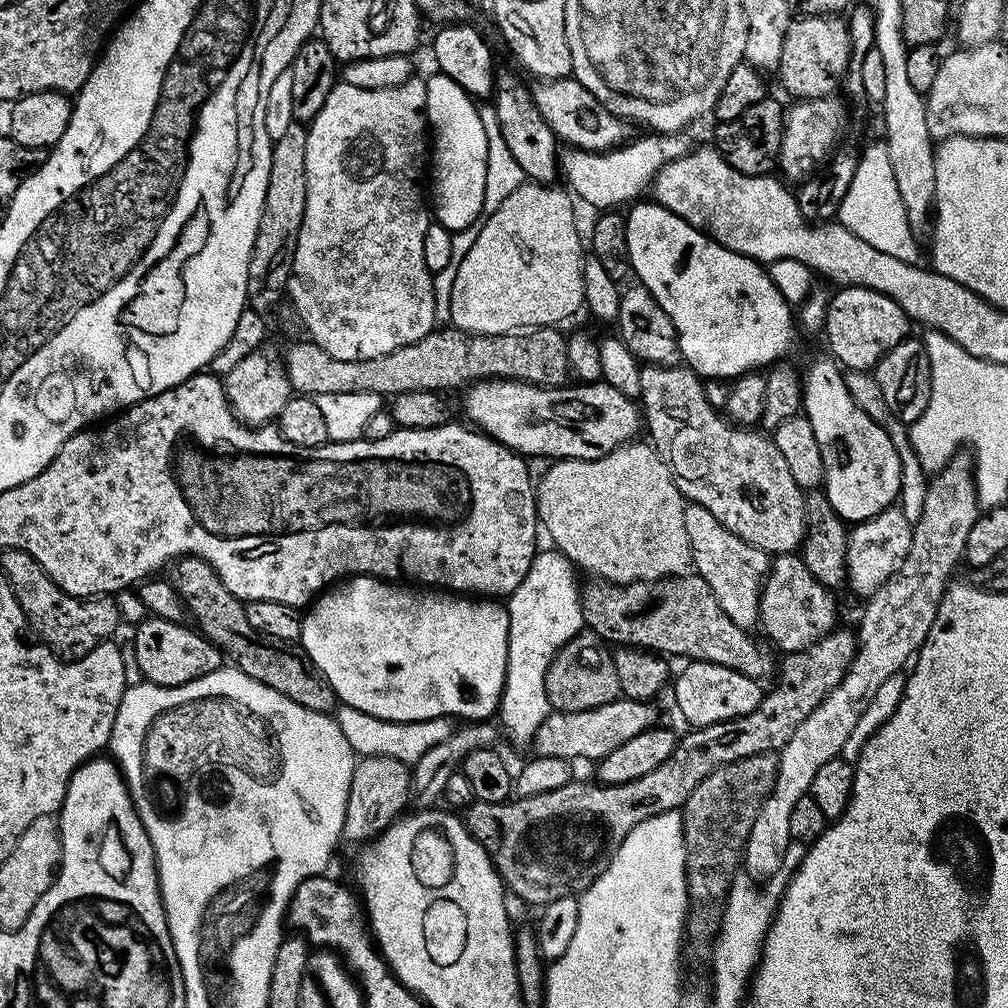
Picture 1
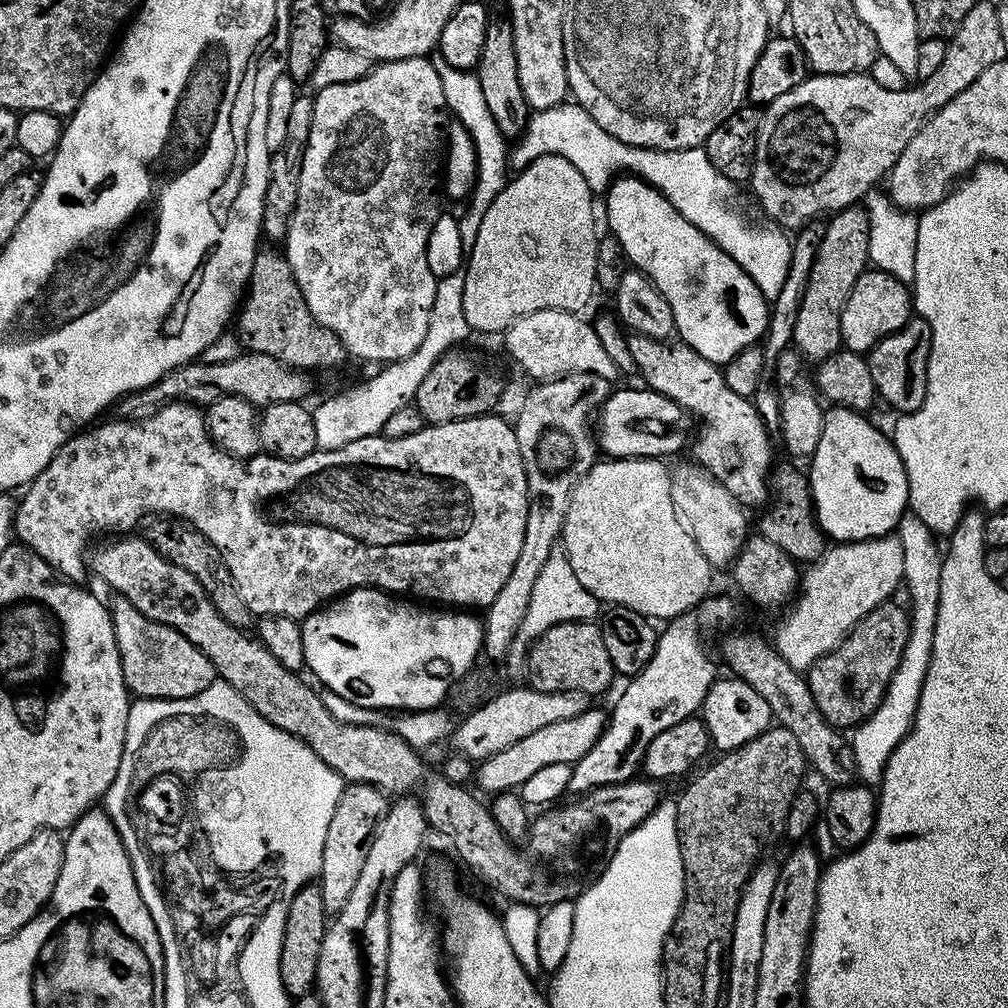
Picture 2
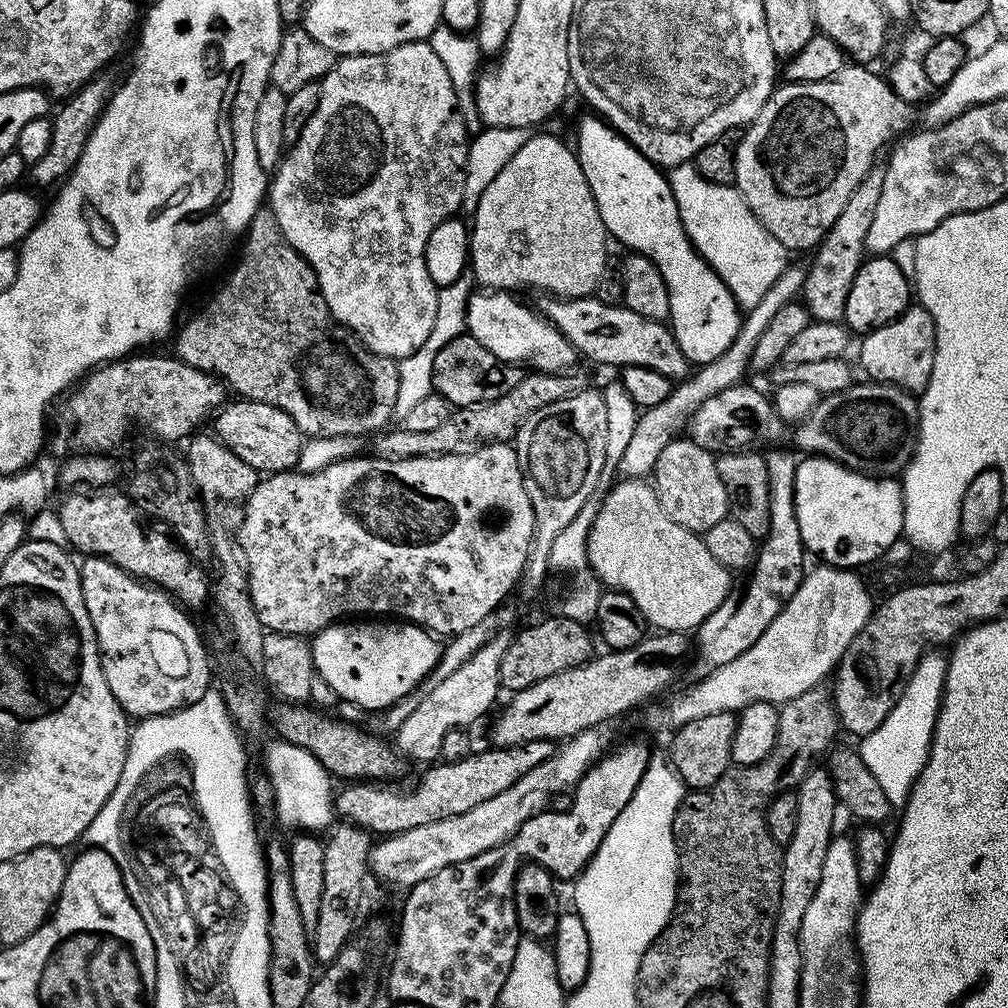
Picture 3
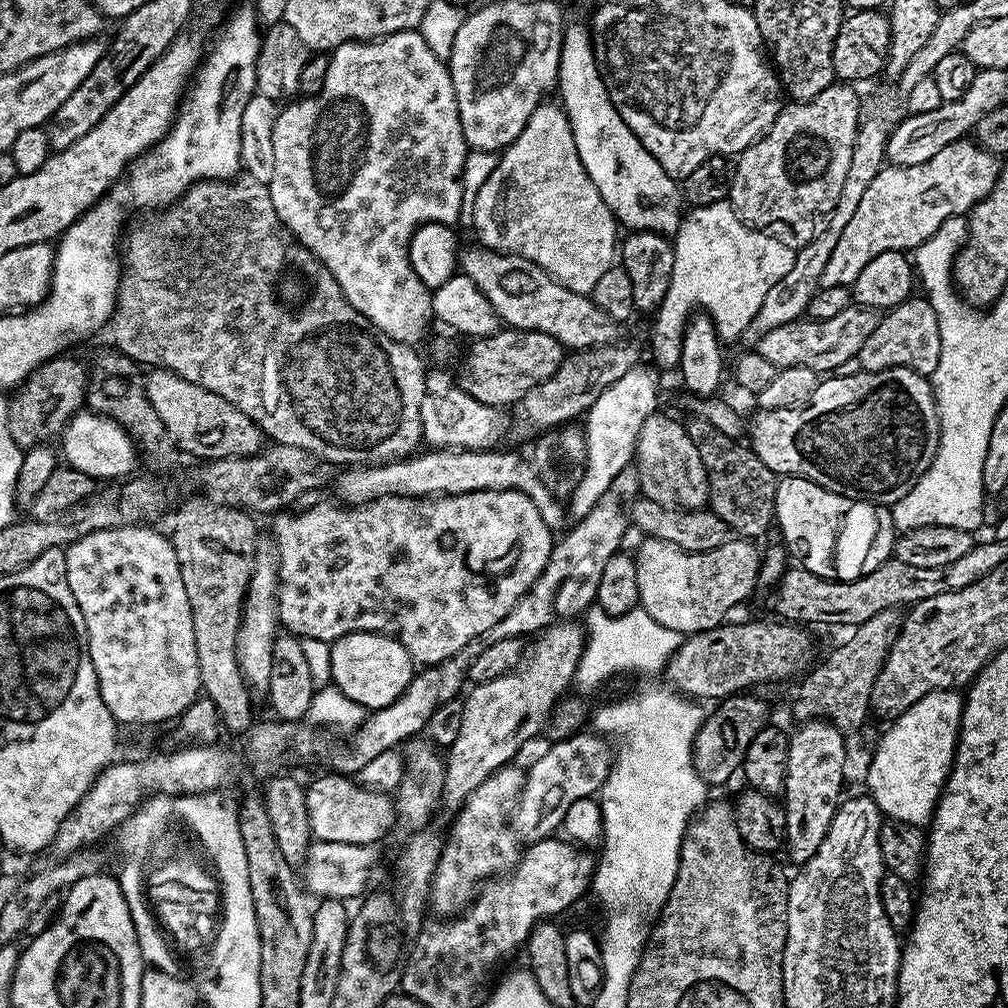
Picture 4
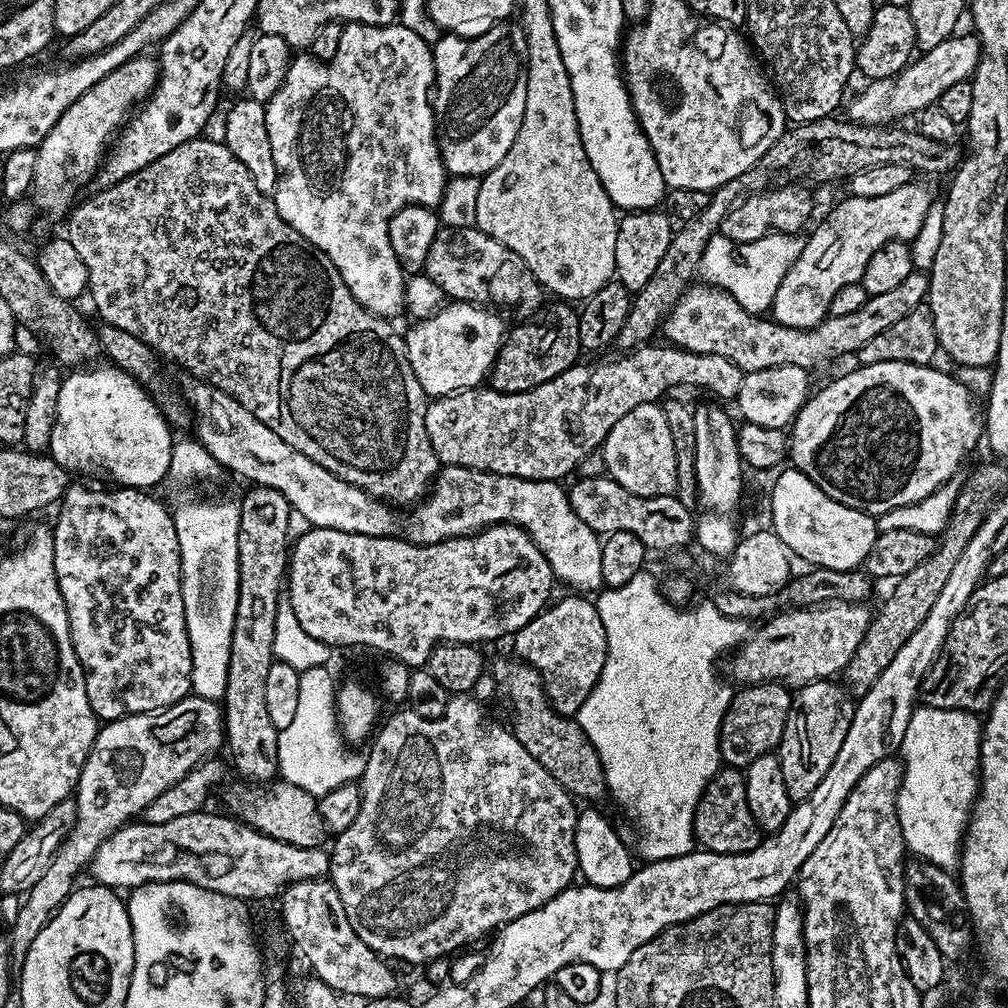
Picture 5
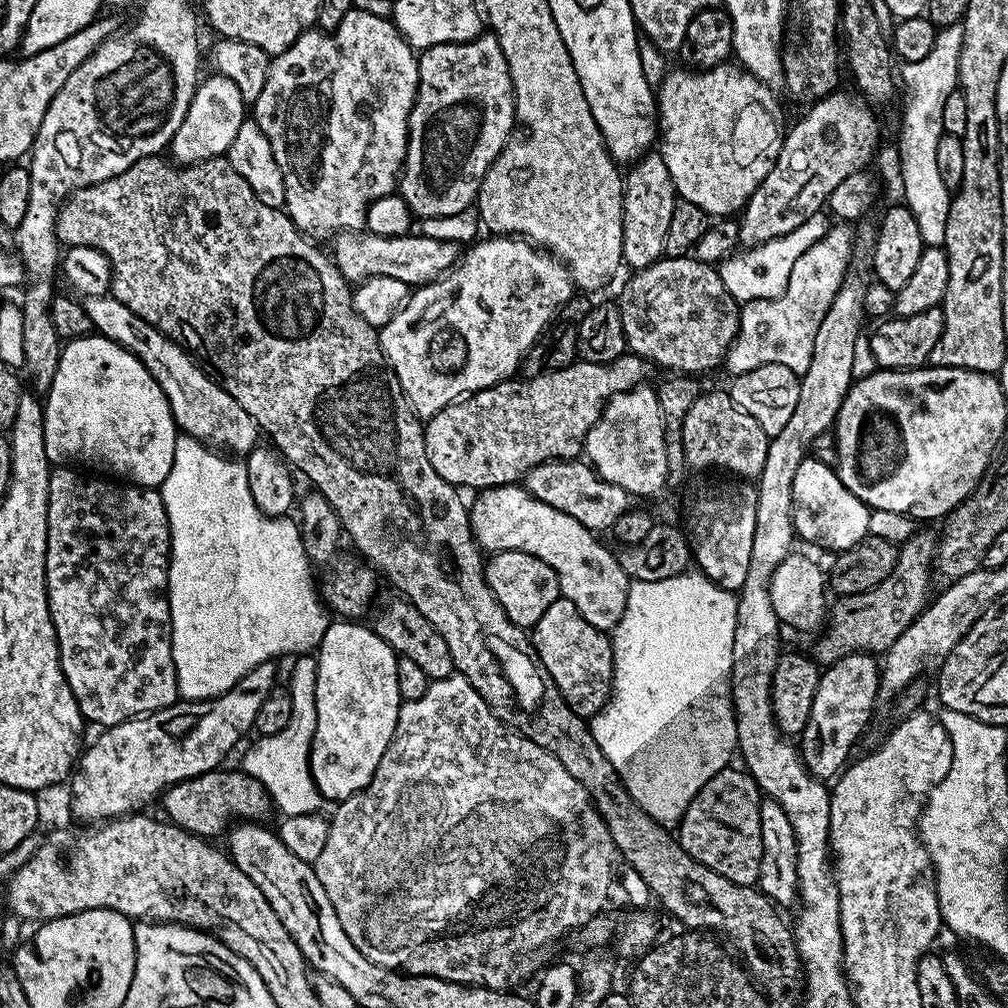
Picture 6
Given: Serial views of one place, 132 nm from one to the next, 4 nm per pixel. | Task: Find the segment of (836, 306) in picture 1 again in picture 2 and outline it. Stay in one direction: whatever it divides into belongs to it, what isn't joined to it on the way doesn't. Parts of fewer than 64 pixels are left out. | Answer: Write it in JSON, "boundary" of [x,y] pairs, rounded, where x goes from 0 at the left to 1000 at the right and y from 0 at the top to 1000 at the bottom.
{"boundary":[[[858,268],[851,280],[847,280],[847,288],[843,288],[839,304],[835,304],[833,340],[844,349],[860,351],[868,341],[875,339],[875,335],[887,331],[887,327],[895,327],[895,323],[899,323],[906,313],[907,295],[902,283],[894,275],[872,268]]]}

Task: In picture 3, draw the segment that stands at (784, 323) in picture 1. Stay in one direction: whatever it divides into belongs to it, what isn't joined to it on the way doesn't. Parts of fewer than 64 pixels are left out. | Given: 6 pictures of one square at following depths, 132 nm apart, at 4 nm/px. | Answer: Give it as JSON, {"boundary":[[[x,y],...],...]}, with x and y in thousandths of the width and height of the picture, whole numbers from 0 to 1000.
{"boundary":[[[582,114],[575,119],[569,150],[575,156],[600,230],[608,239],[616,238],[630,253],[645,256],[657,276],[661,276],[661,288],[665,292],[663,317],[684,362],[708,359],[732,331],[736,320],[734,303],[720,280],[690,251],[679,231],[662,174],[596,116]]]}

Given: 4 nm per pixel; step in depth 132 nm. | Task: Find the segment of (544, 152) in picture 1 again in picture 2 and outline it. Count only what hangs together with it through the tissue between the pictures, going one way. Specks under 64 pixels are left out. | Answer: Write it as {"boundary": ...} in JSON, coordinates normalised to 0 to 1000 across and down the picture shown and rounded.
{"boundary":[[[489,11],[485,15],[484,25],[482,26],[482,42],[478,42],[478,54],[471,65],[470,72],[475,84],[478,85],[479,96],[482,97],[486,112],[494,123],[494,129],[497,130],[501,137],[515,137],[524,123],[526,108],[522,101],[522,93],[518,93],[518,81],[514,77],[514,54],[510,54],[510,26],[508,25],[508,18],[499,11],[496,12]]]}

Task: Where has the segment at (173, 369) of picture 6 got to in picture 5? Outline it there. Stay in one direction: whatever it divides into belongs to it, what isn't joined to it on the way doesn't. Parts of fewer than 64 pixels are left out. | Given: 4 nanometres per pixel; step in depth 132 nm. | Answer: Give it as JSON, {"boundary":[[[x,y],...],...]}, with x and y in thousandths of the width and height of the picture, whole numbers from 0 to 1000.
{"boundary":[[[194,379],[191,382],[186,396],[192,402],[193,412],[194,409],[198,412],[192,433],[219,465],[227,464],[250,476],[246,478],[251,481],[276,486],[290,503],[291,509],[301,510],[304,518],[308,518],[312,524],[330,524],[364,532],[388,532],[398,527],[397,512],[393,509],[396,507],[392,503],[335,474],[327,466],[315,462],[315,458],[304,454],[304,450],[296,450],[292,442],[284,442],[284,438],[280,438],[280,435],[276,435],[268,423],[256,419],[256,415],[252,415],[244,403],[224,390],[206,381]]]}

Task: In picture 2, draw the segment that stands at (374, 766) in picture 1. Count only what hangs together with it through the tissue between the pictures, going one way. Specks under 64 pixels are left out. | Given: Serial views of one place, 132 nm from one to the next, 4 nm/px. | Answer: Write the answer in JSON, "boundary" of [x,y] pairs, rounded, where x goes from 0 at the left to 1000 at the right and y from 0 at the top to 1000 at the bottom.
{"boundary":[[[346,777],[335,792],[331,812],[327,812],[327,819],[323,823],[323,839],[319,839],[319,859],[315,870],[322,906],[332,907],[343,899],[343,891],[347,891],[347,883],[351,883],[355,866],[363,855],[363,847],[367,847],[369,826],[386,801],[386,791],[370,778]]]}

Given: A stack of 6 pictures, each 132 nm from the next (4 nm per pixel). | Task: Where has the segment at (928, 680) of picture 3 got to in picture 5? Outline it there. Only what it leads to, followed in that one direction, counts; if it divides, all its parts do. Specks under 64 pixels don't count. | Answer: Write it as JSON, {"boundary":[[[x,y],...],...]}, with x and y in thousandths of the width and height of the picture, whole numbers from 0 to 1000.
{"boundary":[[[911,700],[905,705],[903,720],[891,743],[897,760],[897,771],[889,793],[889,807],[898,842],[908,850],[939,863],[951,858],[960,811],[972,785],[972,727],[974,714],[969,707],[949,702]]]}

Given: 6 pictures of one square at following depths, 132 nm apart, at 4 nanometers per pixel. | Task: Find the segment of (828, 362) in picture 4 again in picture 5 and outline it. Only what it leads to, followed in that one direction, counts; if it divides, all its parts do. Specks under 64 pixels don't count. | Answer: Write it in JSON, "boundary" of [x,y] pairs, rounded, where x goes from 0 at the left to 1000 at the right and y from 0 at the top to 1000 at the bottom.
{"boundary":[[[906,268],[899,272],[899,276],[892,284],[887,284],[884,288],[879,288],[879,292],[867,292],[862,294],[857,303],[851,308],[844,309],[843,312],[827,314],[824,312],[818,313],[814,321],[810,321],[807,325],[789,325],[772,320],[771,317],[763,315],[758,312],[741,310],[728,295],[716,286],[711,286],[701,280],[690,280],[686,283],[675,299],[667,306],[667,310],[658,317],[657,329],[663,333],[672,345],[680,345],[686,349],[695,349],[696,351],[716,351],[724,355],[724,359],[740,369],[748,367],[760,367],[764,363],[796,363],[797,365],[809,366],[809,361],[813,361],[816,357],[821,357],[824,353],[837,353],[840,349],[852,350],[863,335],[875,331],[875,327],[880,327],[885,320],[891,319],[894,315],[899,315],[903,308],[914,305],[921,297],[921,271],[917,268]]]}

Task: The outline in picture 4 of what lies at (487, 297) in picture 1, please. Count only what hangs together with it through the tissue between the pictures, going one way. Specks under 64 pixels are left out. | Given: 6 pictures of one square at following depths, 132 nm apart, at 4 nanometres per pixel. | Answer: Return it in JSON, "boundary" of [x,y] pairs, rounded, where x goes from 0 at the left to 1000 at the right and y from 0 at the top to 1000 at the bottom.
{"boundary":[[[552,101],[534,104],[530,113],[526,113],[526,121],[522,121],[518,133],[514,133],[512,140],[495,152],[490,169],[486,177],[478,181],[478,188],[474,188],[466,210],[479,245],[522,256],[570,290],[586,292],[593,276],[609,264],[613,254],[613,219],[601,200],[597,200],[593,185],[585,181],[577,157],[573,157],[573,145],[569,145],[563,112]]]}

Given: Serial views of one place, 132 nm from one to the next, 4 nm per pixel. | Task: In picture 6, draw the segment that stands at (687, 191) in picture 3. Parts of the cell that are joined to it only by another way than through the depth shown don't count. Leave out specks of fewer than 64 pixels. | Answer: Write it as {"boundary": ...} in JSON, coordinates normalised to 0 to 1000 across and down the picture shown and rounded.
{"boundary":[[[816,209],[809,210],[804,212],[804,216],[800,216],[800,220],[796,220],[796,224],[784,228],[784,232],[776,232],[764,240],[753,242],[751,246],[734,248],[723,253],[712,266],[720,288],[732,300],[772,296],[780,288],[780,280],[784,276],[788,260],[792,260],[792,256],[796,256],[796,252],[801,246],[808,244],[808,240],[815,237],[822,225],[822,215]]]}

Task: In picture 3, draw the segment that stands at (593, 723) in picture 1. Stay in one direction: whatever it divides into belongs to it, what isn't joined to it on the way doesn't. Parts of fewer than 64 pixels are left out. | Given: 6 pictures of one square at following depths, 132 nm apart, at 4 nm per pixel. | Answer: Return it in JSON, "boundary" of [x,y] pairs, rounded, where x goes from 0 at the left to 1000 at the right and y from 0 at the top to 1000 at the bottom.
{"boundary":[[[546,734],[518,736],[514,740],[505,742],[484,740],[481,746],[469,745],[468,749],[449,758],[433,756],[422,761],[425,763],[418,768],[417,775],[410,782],[396,782],[396,777],[393,776],[345,776],[340,779],[341,783],[338,786],[336,783],[332,787],[331,806],[338,814],[353,817],[356,821],[364,821],[369,827],[402,825],[416,817],[446,812],[450,808],[462,808],[466,804],[470,804],[470,800],[474,800],[474,796],[483,796],[485,792],[498,788],[498,784],[506,784],[506,780],[510,780],[510,776],[514,776],[514,772],[526,768],[526,764],[530,764],[530,760],[538,760],[538,756],[542,756],[542,752],[546,752],[549,745],[550,738]]]}

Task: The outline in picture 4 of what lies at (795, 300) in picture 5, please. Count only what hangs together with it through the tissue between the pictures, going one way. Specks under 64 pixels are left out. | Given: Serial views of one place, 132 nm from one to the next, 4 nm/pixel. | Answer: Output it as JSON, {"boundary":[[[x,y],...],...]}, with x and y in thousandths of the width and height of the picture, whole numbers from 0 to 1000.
{"boundary":[[[957,137],[935,145],[923,161],[911,165],[878,165],[863,181],[847,216],[835,228],[835,236],[815,268],[813,285],[842,285],[855,272],[863,256],[880,250],[900,251],[923,236],[935,220],[955,215],[986,185],[992,175],[993,160],[978,148]]]}

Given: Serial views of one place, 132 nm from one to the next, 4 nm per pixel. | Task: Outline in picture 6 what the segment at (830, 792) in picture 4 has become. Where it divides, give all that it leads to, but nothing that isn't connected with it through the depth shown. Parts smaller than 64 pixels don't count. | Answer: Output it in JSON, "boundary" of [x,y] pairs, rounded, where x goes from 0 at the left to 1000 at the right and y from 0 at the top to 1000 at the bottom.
{"boundary":[[[848,647],[814,666],[812,685],[808,685],[808,700],[804,700],[804,712],[792,731],[794,750],[805,770],[818,776],[824,775],[832,771],[842,757],[841,749],[852,736],[853,729],[860,724],[865,705],[871,699],[873,665],[874,660],[868,650]]]}

